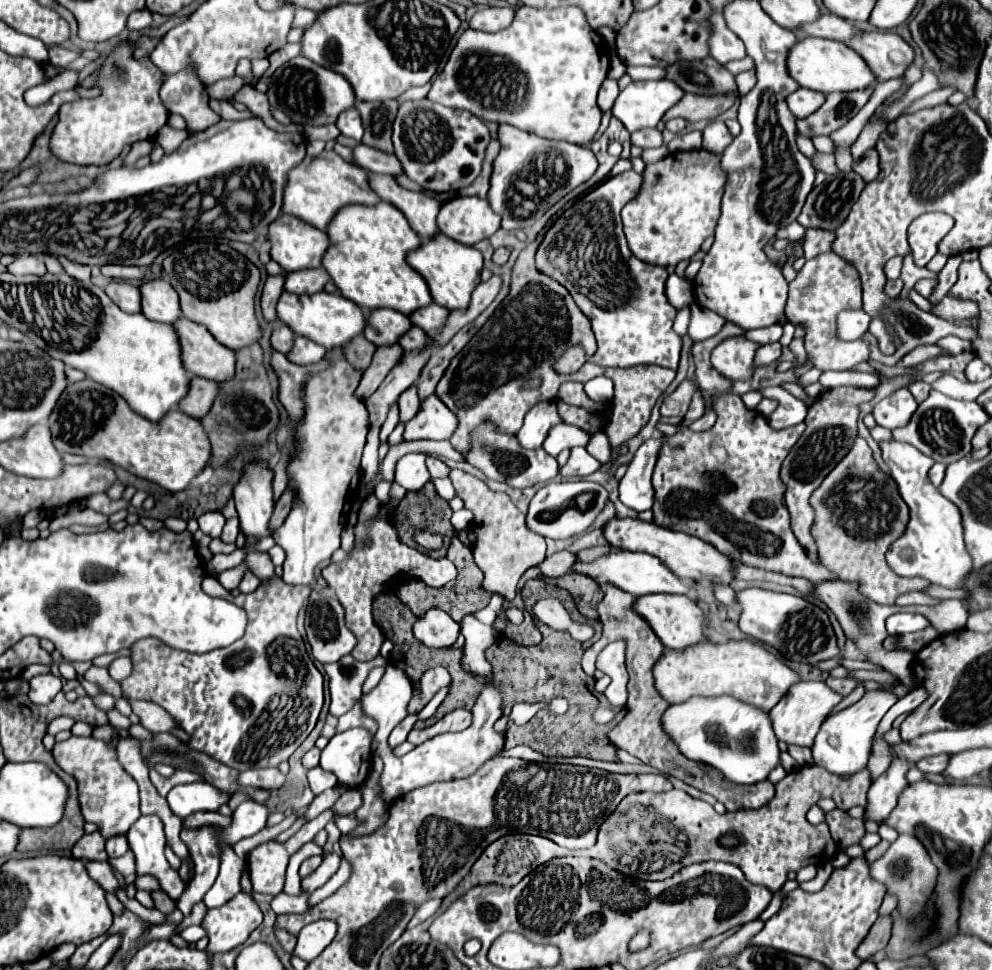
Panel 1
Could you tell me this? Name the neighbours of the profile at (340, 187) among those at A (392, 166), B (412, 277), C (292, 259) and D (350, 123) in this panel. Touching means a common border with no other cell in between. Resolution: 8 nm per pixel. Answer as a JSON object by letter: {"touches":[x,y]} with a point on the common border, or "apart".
{"A":{"touches":[359,166]},"B":{"touches":[350,205]},"C":{"touches":[303,221]},"D":"apart"}

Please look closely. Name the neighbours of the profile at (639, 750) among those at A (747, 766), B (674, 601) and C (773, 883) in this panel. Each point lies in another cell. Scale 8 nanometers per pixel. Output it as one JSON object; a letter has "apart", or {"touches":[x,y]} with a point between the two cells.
{"A":{"touches":[702,761]},"B":{"touches":[648,623]},"C":{"touches":[758,807]}}

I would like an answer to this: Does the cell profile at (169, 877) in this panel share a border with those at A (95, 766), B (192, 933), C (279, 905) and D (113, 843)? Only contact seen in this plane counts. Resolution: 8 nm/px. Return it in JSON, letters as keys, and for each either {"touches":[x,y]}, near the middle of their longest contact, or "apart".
{"A":{"touches":[133,823]},"B":"apart","C":"apart","D":{"touches":[127,841]}}

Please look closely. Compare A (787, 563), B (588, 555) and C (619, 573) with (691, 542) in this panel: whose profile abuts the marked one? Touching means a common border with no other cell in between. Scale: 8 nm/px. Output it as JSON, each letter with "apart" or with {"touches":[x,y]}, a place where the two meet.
{"A":{"touches":[695,537]},"B":{"touches":[615,545]},"C":{"touches":[657,557]}}

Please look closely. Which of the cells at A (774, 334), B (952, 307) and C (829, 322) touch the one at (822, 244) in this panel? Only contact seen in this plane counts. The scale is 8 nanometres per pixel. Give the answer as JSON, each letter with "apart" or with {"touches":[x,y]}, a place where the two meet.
{"A":"apart","B":"apart","C":{"touches":[818,253]}}

